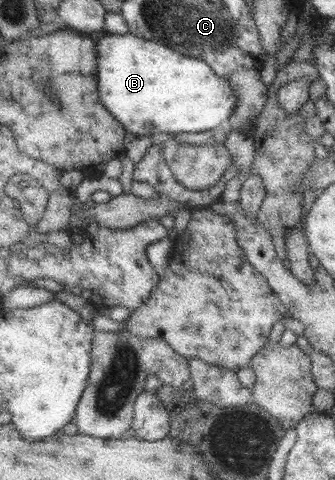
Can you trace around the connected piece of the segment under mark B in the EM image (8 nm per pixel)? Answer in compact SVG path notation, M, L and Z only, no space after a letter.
M102 32L98 36L95 36L95 52L98 56L96 80L99 101L114 119L124 126L124 131L129 136L150 135L159 138L163 135L174 136L176 133L204 132L226 125L235 105L233 88L230 88L228 81L219 80L204 61L184 58L182 54L176 54L166 46L154 44L144 38L136 38L130 33L121 35Z

